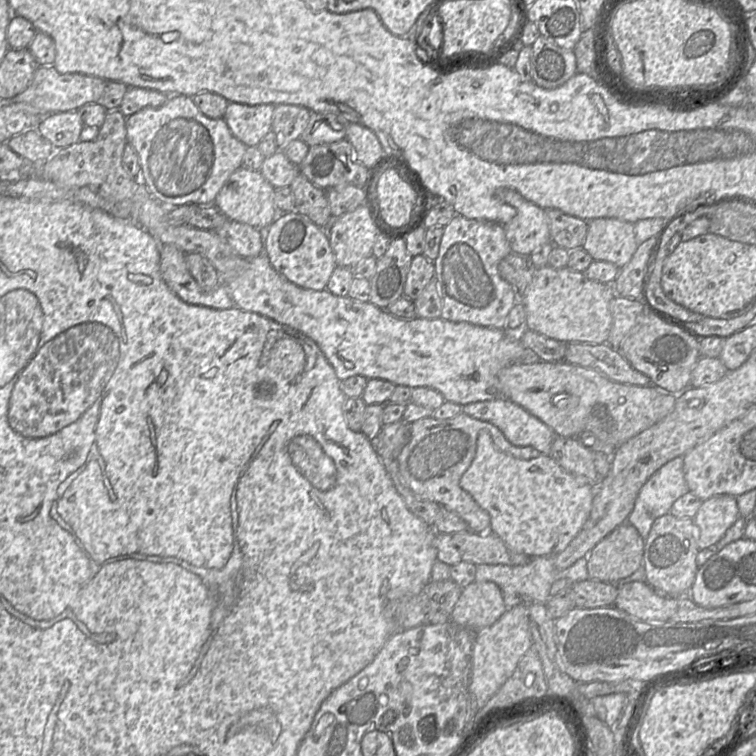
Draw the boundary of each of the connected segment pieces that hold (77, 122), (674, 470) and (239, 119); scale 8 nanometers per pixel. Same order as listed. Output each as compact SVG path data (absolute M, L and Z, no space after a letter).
M67 111L41 118L35 129L58 150L80 142L83 127L79 113Z
M678 456L670 460L659 468L640 489L635 500L634 508L628 516L627 522L637 529L644 540L648 537L654 521L668 514L673 503L689 492L684 477L683 463L683 456Z
M229 102L223 119L233 135L247 147L256 146L272 130L275 106Z

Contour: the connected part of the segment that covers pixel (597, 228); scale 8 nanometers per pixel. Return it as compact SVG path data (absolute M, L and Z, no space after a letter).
M616 218L590 220L581 248L594 260L623 268L638 247L634 224Z

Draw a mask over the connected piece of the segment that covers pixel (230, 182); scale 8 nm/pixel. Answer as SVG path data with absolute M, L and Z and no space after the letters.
M241 166L224 183L212 205L216 206L229 220L265 231L279 214L274 196L275 188L258 170L250 170Z

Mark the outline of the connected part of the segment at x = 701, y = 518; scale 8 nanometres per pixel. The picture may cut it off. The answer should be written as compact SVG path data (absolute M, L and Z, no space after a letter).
M717 495L703 501L693 518L699 528L699 549L709 548L720 541L739 517L734 496Z

